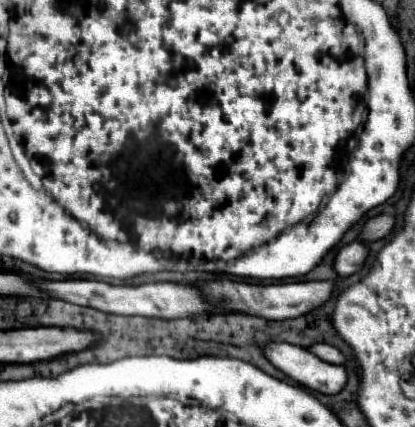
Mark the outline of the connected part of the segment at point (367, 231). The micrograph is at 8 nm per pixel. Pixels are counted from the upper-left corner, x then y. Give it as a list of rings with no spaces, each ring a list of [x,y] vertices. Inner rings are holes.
[[[380,214],[376,218],[370,218],[364,226],[364,234],[362,234],[362,240],[364,242],[372,242],[372,240],[380,240],[384,236],[388,236],[394,228],[394,216],[390,214]]]

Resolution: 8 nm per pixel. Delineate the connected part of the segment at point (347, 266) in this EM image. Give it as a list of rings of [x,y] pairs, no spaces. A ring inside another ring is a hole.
[[[352,242],[352,244],[344,246],[344,248],[340,248],[340,252],[338,252],[338,256],[336,256],[336,262],[334,262],[334,270],[336,270],[342,278],[352,276],[352,274],[356,274],[356,272],[362,268],[362,264],[366,262],[366,258],[368,258],[368,248],[366,248],[366,244],[362,244],[362,242]]]

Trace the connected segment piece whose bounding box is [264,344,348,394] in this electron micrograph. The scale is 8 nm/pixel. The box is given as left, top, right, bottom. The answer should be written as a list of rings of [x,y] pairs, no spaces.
[[[270,344],[264,346],[264,354],[286,376],[322,394],[338,394],[348,382],[348,372],[344,366],[328,364],[300,346]]]

